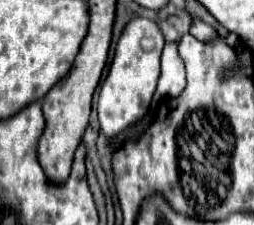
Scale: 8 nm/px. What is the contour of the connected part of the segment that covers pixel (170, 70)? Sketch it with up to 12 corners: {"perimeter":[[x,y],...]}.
{"perimeter":[[177,41],[163,49],[161,77],[150,105],[185,89],[185,65]]}

